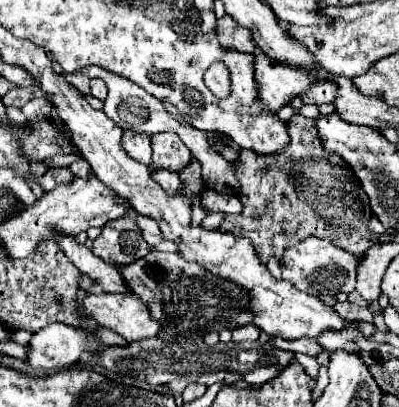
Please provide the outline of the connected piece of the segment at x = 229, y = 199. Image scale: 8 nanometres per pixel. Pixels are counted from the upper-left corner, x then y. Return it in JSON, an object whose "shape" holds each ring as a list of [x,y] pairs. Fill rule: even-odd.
{"shape":[[[204,190],[204,206],[210,212],[222,212],[222,214],[240,214],[242,202],[232,194],[220,194],[216,190]]]}

